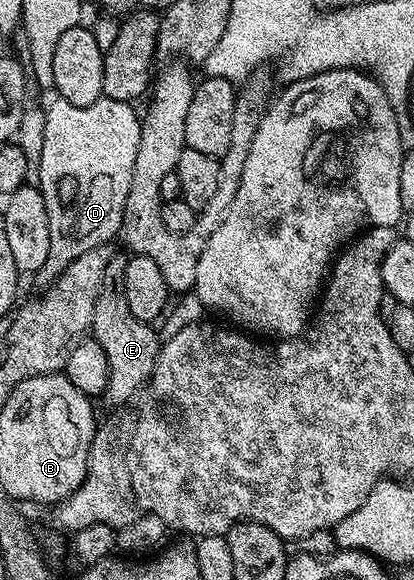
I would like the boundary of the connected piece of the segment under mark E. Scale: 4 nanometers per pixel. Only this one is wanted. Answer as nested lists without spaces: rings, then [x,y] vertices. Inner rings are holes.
[[[111,254],[108,269],[104,269],[100,293],[96,297],[96,309],[92,313],[92,337],[108,357],[108,385],[104,399],[118,408],[129,404],[150,382],[160,346],[155,328],[144,321],[136,321],[136,317],[132,317],[128,310],[128,300],[124,297],[126,261],[125,254]]]

